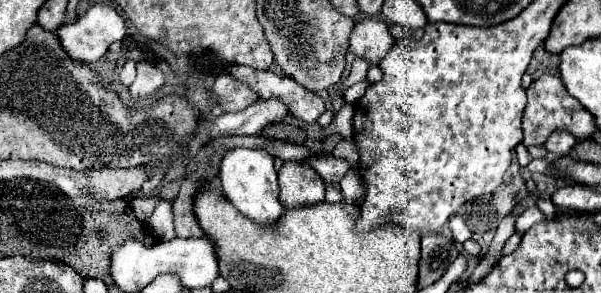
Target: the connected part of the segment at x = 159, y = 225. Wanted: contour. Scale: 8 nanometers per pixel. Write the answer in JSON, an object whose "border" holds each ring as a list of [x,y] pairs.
{"border":[[[160,201],[158,207],[154,209],[148,225],[152,227],[154,235],[160,241],[168,241],[174,235],[174,217],[172,217],[172,205],[170,201]]]}

